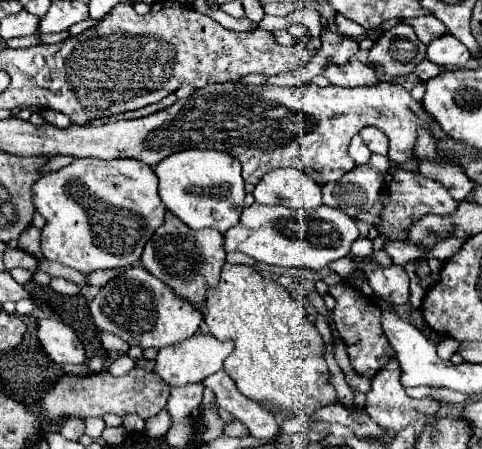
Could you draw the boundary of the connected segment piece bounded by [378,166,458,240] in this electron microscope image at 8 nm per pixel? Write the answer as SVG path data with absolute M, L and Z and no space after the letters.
M396 166L386 174L386 182L382 186L380 200L384 204L382 210L382 224L378 226L380 234L386 234L390 240L404 240L408 234L408 228L418 222L418 218L424 218L426 214L452 214L458 208L458 202L450 198L450 192L436 180L424 178L414 172L398 172Z

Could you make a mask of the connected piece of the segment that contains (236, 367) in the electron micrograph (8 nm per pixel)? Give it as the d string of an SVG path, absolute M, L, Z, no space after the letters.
M224 264L220 284L208 294L204 322L220 342L234 344L232 354L224 360L224 370L240 394L280 420L312 414L318 406L338 400L336 388L328 382L322 336L306 320L302 306L282 286L264 280L256 268Z

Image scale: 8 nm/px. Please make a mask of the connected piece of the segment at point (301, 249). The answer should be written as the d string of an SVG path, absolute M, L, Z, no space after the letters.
M252 204L242 218L224 234L224 252L244 252L256 262L274 266L300 266L320 270L332 260L344 258L358 238L356 222L338 208L322 204L316 210L290 210L284 206Z

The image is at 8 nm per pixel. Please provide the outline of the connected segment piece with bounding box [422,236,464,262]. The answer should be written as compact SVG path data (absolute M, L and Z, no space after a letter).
M450 236L448 240L442 240L442 242L438 242L430 252L428 252L428 256L426 258L422 258L422 262L426 262L426 260L432 260L432 258L436 258L436 260L440 260L440 262L444 262L444 260L448 260L448 258L452 258L460 248L462 248L462 244L464 244L464 240L462 238L458 238L456 236Z

